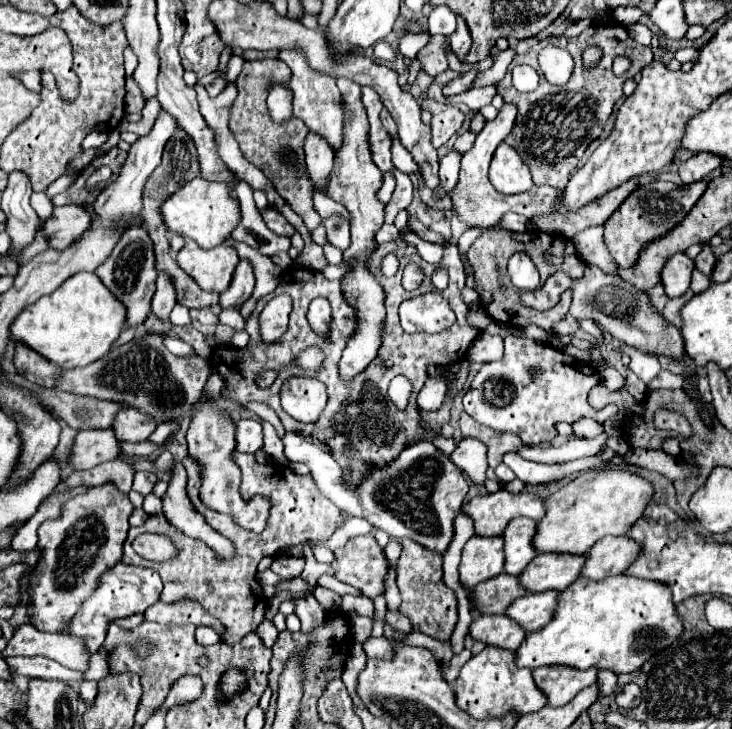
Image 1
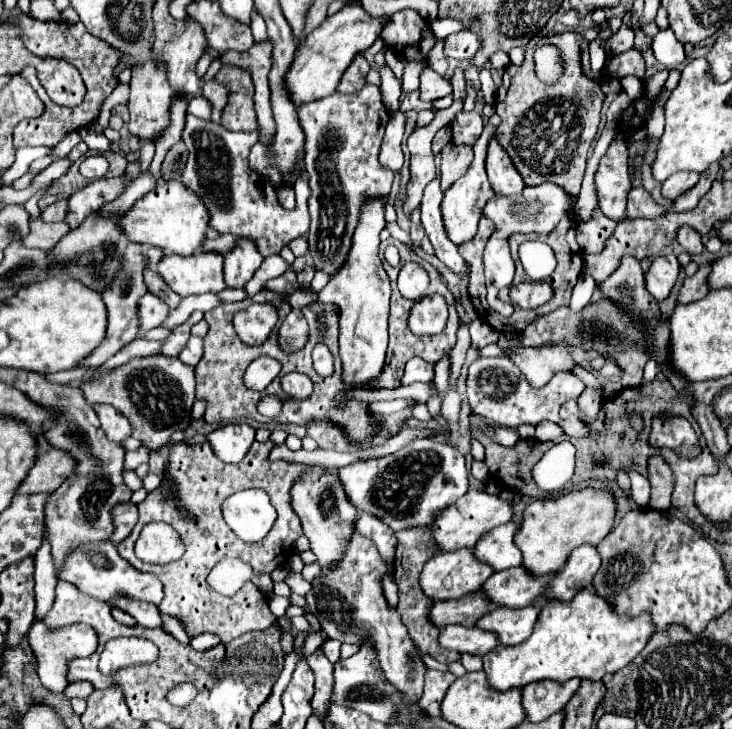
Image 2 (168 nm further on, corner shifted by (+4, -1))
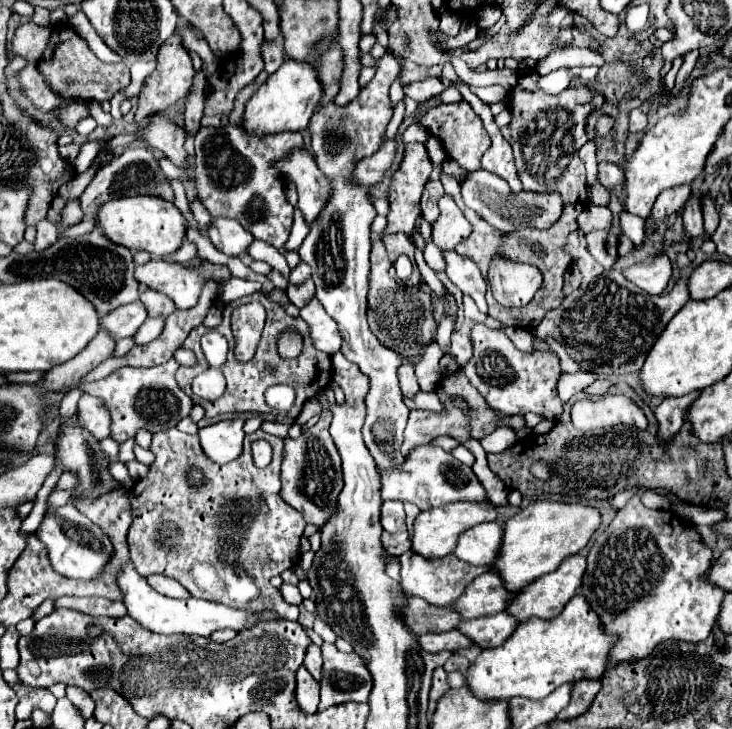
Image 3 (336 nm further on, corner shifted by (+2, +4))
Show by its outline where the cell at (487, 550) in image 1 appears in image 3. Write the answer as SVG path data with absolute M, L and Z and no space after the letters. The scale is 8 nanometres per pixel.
M405 552L401 554L399 560L401 560L401 588L405 596L421 596L423 600L435 606L453 604L453 600L457 600L457 596L461 596L461 592L465 592L465 588L479 574L485 574L489 570L485 566L465 564L463 560L457 560L457 556L453 554L443 558L423 558L423 556L417 556L415 552Z

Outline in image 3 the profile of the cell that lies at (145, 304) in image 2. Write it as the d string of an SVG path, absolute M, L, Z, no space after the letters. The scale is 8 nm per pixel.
M141 300L133 302L133 304L125 304L109 314L105 314L101 318L101 328L105 328L115 340L125 338L125 336L133 336L141 324L147 320L147 312L145 306L141 304Z

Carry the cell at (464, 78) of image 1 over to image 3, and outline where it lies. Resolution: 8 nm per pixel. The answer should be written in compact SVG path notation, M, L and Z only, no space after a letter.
M427 76L425 80L405 86L405 96L413 98L415 102L423 102L423 100L429 100L429 98L441 94L443 90L445 90L445 86L437 76Z

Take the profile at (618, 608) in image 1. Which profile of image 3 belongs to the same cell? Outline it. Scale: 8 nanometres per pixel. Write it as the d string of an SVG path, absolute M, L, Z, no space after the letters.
M577 594L553 620L525 620L525 624L519 624L513 636L505 640L505 644L501 644L499 648L481 650L481 654L467 672L467 686L475 696L483 700L509 700L513 696L541 700L565 682L577 682L583 678L599 680L609 666L609 648L613 648L613 636L609 636L605 628L601 628L601 620L597 620L597 614L593 612L593 608L589 608L585 596Z

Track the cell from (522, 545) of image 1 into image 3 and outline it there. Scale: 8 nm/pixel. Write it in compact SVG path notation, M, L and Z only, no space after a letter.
M483 522L461 534L455 556L473 566L493 566L497 548L501 548L503 528L497 522Z

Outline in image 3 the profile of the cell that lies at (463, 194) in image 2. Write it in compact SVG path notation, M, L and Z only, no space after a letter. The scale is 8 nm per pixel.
M445 194L439 200L439 218L433 224L433 242L441 250L453 250L461 240L465 240L471 234L471 224L463 216L463 212L457 208L455 200Z

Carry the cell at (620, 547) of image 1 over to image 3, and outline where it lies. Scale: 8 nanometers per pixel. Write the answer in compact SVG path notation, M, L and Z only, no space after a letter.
M583 554L567 556L555 572L545 574L545 576L537 578L533 584L529 584L529 588L523 588L519 592L519 596L511 600L511 604L507 606L507 612L513 614L519 622L525 622L533 616L537 616L537 618L555 618L563 610L563 606L579 592L583 574L585 574L585 556Z

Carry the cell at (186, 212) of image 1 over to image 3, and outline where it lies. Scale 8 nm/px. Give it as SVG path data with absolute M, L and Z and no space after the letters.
M133 196L133 198L119 198L105 202L97 212L97 222L103 228L103 234L111 238L117 244L123 244L131 250L147 250L153 254L153 258L169 258L181 244L185 242L185 230L187 230L187 218L177 210L177 206L169 200L161 200L161 196Z

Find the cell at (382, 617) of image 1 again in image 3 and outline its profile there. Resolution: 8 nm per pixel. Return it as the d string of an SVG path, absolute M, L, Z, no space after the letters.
M383 502L381 526L385 532L405 532L405 512L401 502Z

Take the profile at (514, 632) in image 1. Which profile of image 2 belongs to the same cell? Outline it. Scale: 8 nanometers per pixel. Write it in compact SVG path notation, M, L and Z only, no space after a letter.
M449 625L439 633L439 645L449 651L469 653L469 655L485 655L495 649L495 633L483 633L475 627L459 627Z

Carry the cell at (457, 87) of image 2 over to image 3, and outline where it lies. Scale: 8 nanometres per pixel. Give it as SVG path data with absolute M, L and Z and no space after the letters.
M465 100L450 104L439 104L433 107L419 120L431 134L435 134L437 138L441 138L449 158L453 158L461 168L465 170L477 170L481 168L481 156L483 152L489 148L489 136L481 124L481 118L469 108L469 104Z

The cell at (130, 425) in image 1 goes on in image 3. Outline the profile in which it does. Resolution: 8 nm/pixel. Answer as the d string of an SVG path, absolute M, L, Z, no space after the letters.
M83 394L79 400L79 406L77 406L77 412L79 412L81 426L91 430L97 440L103 440L109 436L109 424L111 424L109 408L105 408L105 404L101 404L101 400L97 400L89 394Z

